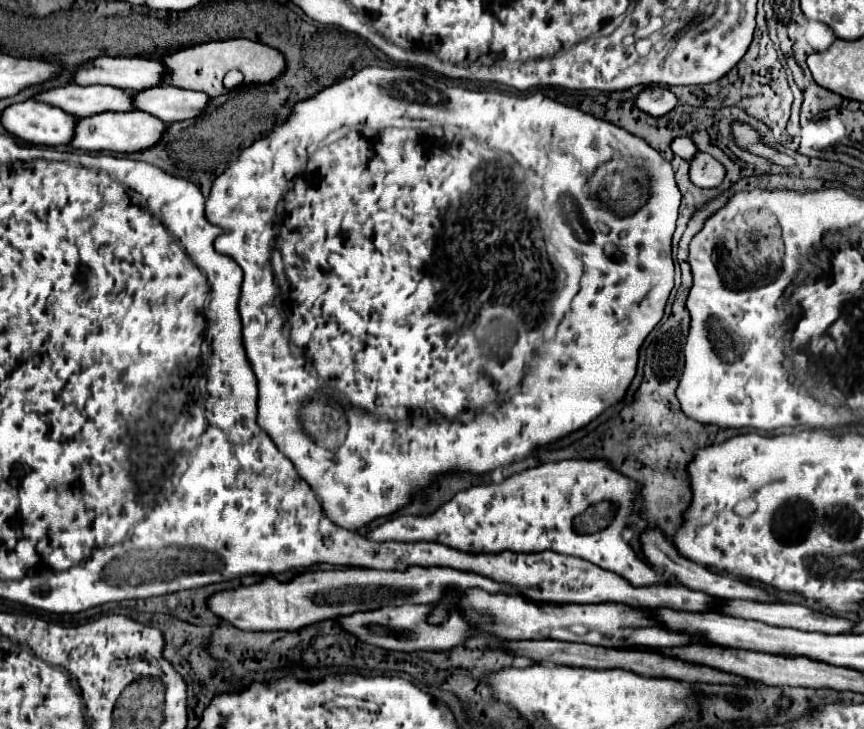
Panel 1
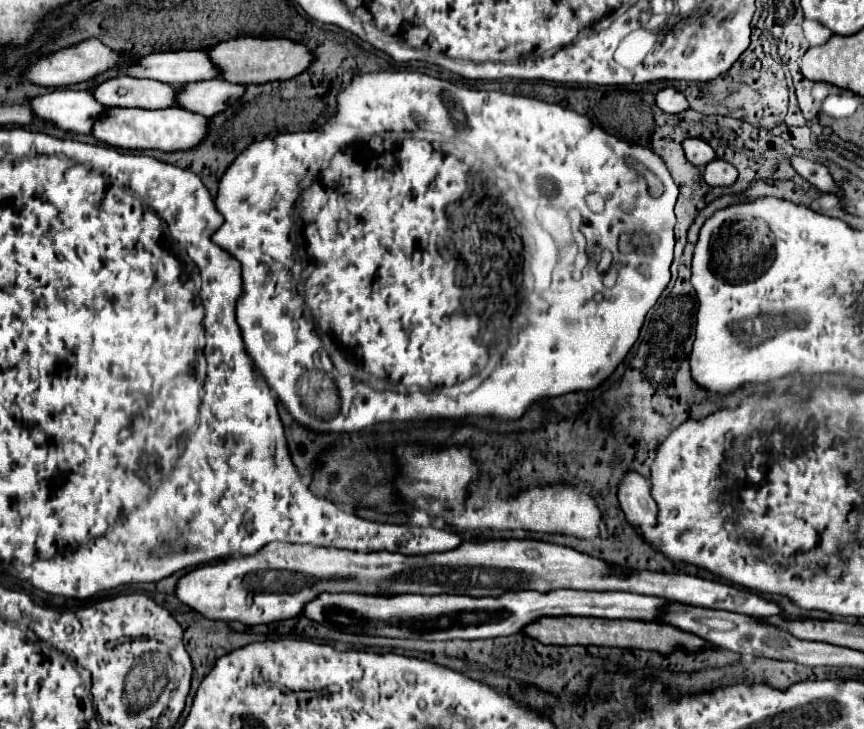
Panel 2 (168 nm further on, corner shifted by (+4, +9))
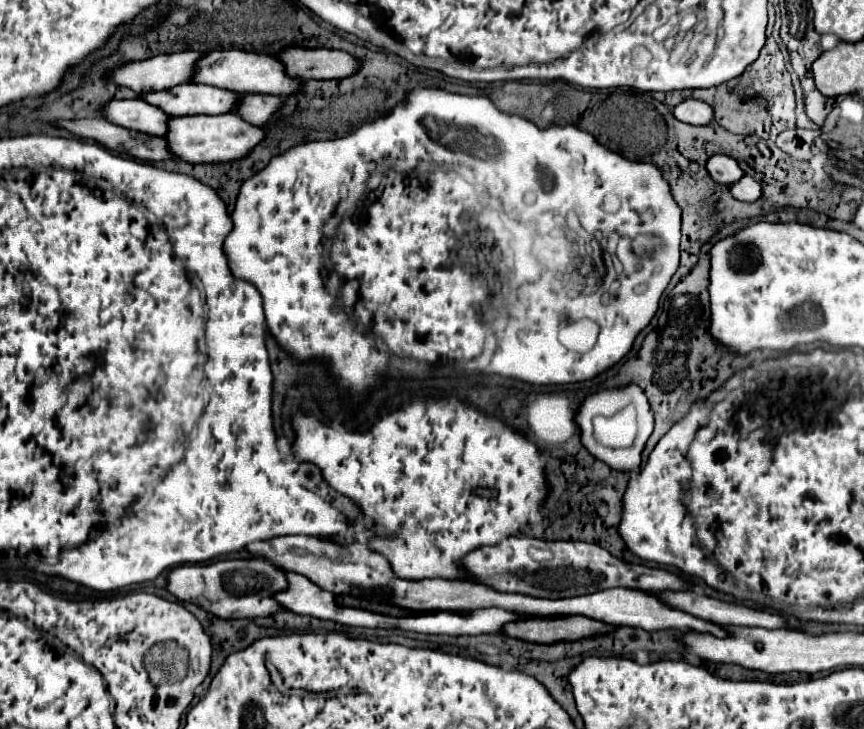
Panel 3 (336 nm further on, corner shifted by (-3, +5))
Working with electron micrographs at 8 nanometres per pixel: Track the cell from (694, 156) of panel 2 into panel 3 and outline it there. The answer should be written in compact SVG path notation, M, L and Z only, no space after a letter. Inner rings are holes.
M714 155L710 157L710 161L706 163L706 169L710 173L710 177L722 185L730 185L734 181L738 181L744 173L738 167L738 163L728 157L728 155Z

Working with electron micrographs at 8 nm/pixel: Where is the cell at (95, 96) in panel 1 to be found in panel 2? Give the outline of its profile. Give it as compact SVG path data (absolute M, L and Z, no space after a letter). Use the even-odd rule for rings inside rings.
M119 75L101 83L93 91L107 107L141 107L141 109L167 109L177 107L179 87L153 81Z

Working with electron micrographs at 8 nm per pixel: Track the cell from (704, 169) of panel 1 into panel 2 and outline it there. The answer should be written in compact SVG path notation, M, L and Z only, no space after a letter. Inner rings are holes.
M721 159L711 161L711 165L705 165L703 169L703 179L711 185L711 187L731 187L737 181L737 169Z

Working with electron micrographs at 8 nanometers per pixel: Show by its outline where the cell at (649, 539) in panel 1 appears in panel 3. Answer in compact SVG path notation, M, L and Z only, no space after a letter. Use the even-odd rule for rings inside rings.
M630 385L630 387L620 387L620 389L604 389L586 397L586 401L582 403L576 415L576 423L580 423L584 447L596 459L604 461L616 471L628 473L630 477L638 473L640 453L646 445L646 439L650 437L654 429L650 405L640 387Z

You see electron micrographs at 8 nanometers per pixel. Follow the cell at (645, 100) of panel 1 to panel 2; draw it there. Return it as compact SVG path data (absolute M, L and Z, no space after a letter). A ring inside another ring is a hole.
M667 87L667 89L659 91L655 99L657 99L659 109L663 109L665 113L683 113L683 111L689 109L689 103L687 103L685 95L679 93L673 87Z

